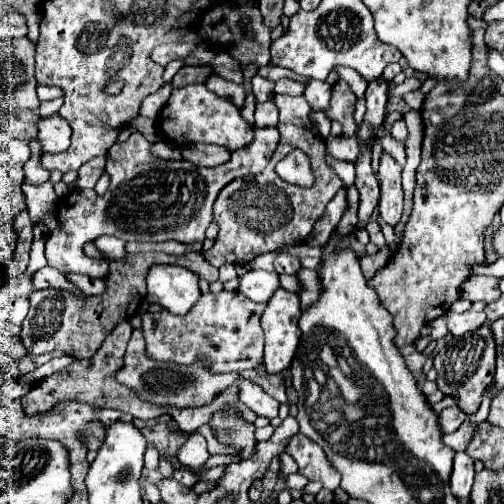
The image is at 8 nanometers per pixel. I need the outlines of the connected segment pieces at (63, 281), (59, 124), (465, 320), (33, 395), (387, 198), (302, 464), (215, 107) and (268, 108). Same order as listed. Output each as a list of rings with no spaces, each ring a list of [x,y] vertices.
[[[45,266],[43,270],[35,272],[35,276],[33,276],[33,286],[35,286],[37,290],[57,288],[57,290],[65,290],[65,292],[69,292],[69,294],[73,294],[73,296],[85,298],[85,294],[83,294],[75,284],[71,284],[71,282],[67,280],[67,276],[63,276],[61,272],[53,270],[51,266]]]
[[[59,114],[39,120],[37,140],[41,142],[43,154],[59,154],[59,152],[67,150],[69,138],[71,138],[71,128],[65,120],[61,120]]]
[[[447,312],[447,328],[453,336],[461,336],[465,332],[473,332],[477,330],[481,324],[485,322],[485,314],[483,312],[463,312],[463,314],[455,314],[455,312]]]
[[[121,322],[111,334],[109,334],[109,340],[103,342],[103,346],[97,350],[97,354],[89,360],[75,360],[71,364],[71,368],[63,368],[39,382],[35,382],[31,386],[31,390],[21,398],[21,406],[23,406],[23,412],[33,416],[33,414],[43,414],[43,412],[49,412],[53,410],[57,404],[61,402],[85,402],[93,408],[117,408],[117,410],[123,410],[123,412],[129,412],[133,414],[135,418],[141,418],[141,420],[149,420],[149,418],[157,418],[157,416],[163,416],[163,414],[169,414],[173,416],[173,410],[175,406],[159,406],[153,402],[145,402],[141,400],[131,388],[115,382],[113,374],[117,368],[121,368],[121,362],[123,362],[123,354],[125,354],[125,346],[131,338],[131,324],[129,322]]]
[[[383,150],[379,158],[379,178],[381,178],[379,214],[391,226],[395,226],[401,220],[401,212],[403,212],[401,170],[403,170],[401,164]]]
[[[303,434],[291,436],[285,452],[295,458],[299,474],[305,476],[309,482],[321,482],[327,490],[335,490],[339,486],[341,476],[337,474],[337,470],[333,470],[333,466],[329,466],[329,460],[325,458],[321,446],[317,446]]]
[[[193,84],[181,90],[173,90],[167,106],[161,110],[159,126],[163,136],[167,136],[167,140],[173,142],[175,146],[189,146],[201,142],[201,144],[217,144],[233,152],[251,142],[253,138],[253,128],[247,126],[247,122],[241,118],[239,108],[227,98],[209,92],[205,84]]]
[[[273,100],[257,104],[255,126],[257,128],[273,128],[273,126],[277,126],[277,106],[273,106]]]

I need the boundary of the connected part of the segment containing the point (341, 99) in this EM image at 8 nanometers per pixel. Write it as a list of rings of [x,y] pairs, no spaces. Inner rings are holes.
[[[341,80],[341,82],[337,82],[333,86],[331,102],[329,102],[329,108],[325,110],[325,114],[327,114],[329,120],[341,122],[341,126],[343,126],[343,134],[341,136],[345,136],[345,138],[355,136],[355,132],[357,132],[357,124],[353,120],[355,102],[357,102],[357,96],[351,92],[347,82]]]

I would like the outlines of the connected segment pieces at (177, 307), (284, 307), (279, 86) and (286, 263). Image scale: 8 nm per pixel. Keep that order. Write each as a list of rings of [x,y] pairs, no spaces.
[[[155,264],[147,272],[147,302],[159,304],[173,314],[185,314],[201,296],[197,278],[183,266]]]
[[[283,288],[275,290],[269,298],[267,308],[261,316],[261,326],[265,332],[265,368],[269,374],[285,372],[291,366],[299,344],[299,322],[301,306],[295,292]]]
[[[281,78],[281,80],[275,82],[275,94],[299,96],[299,94],[303,94],[303,84],[293,80],[293,78]]]
[[[283,250],[275,256],[275,270],[277,270],[277,274],[295,274],[299,268],[301,268],[299,258],[291,256],[289,252]]]

